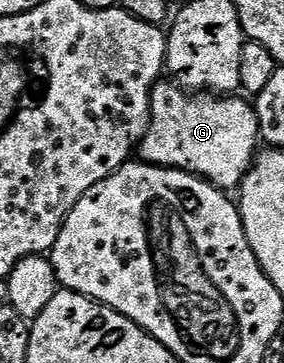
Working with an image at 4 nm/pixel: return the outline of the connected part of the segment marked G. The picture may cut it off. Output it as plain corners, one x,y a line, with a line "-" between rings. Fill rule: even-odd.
157,83
152,89
152,121
138,145
139,160
167,169
185,169
225,191
239,190
262,141
255,108
240,95
196,96
175,83
164,84

